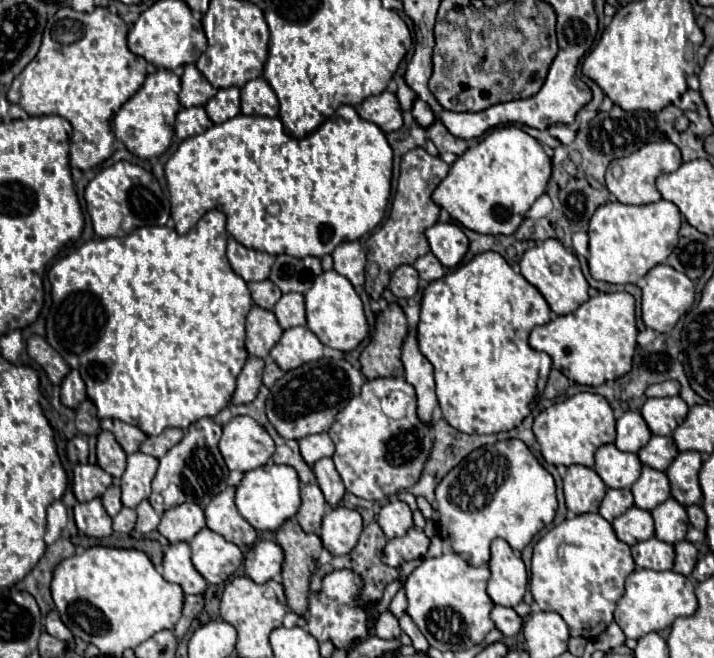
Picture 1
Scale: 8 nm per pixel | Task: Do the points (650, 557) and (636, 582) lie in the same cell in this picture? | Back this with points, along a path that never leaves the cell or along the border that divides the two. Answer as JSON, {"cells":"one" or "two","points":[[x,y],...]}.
{"cells":"two","points":[[636,568],[645,568],[655,571],[672,570]]}

